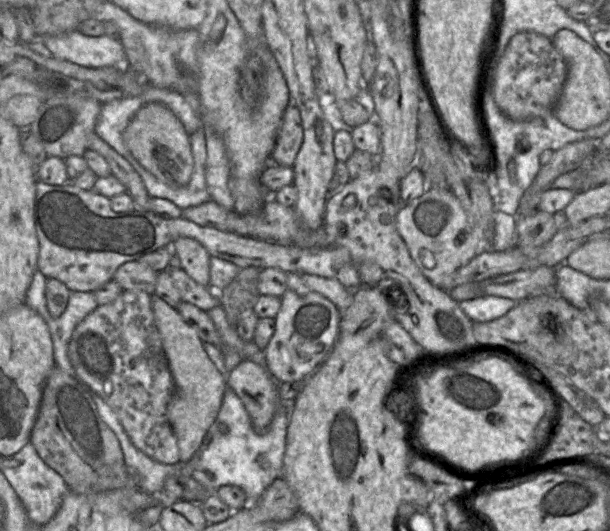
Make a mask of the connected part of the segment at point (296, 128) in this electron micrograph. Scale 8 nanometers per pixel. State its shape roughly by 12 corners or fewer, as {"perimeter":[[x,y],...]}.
{"perimeter":[[289,104],[269,163],[292,167],[303,141],[298,108]]}

